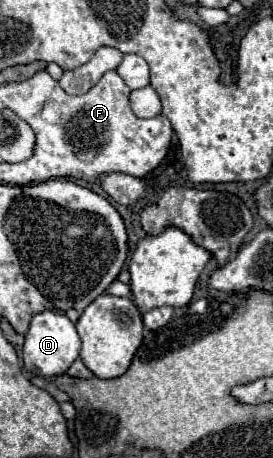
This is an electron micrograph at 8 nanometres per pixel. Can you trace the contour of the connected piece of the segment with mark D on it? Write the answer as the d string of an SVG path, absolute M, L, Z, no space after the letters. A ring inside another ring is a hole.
M42 311L32 317L30 329L26 333L22 359L24 367L28 371L36 371L42 377L54 377L68 371L68 367L74 363L74 359L80 353L80 337L76 333L76 325L58 311Z

